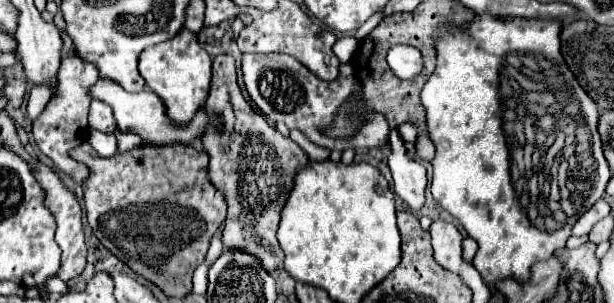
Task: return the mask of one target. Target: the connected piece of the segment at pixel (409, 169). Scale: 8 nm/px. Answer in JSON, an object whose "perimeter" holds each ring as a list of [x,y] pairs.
{"perimeter":[[[390,129],[388,145],[392,149],[388,157],[388,165],[394,177],[394,191],[412,209],[420,209],[424,205],[424,189],[428,183],[426,169],[412,157],[408,157],[398,129]]]}

